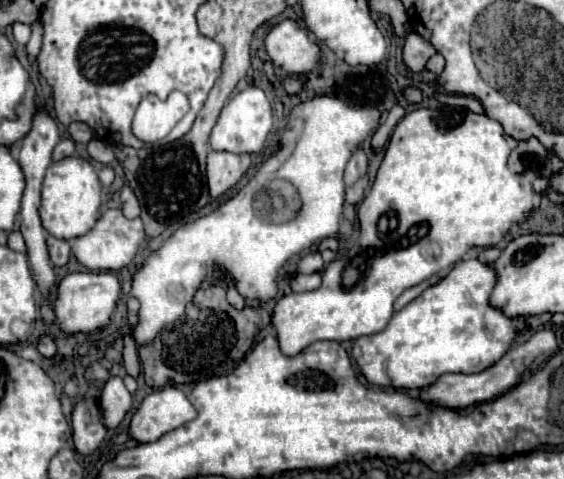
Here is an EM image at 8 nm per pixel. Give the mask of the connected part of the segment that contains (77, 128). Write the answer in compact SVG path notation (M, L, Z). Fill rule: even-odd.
M72 122L72 124L68 126L68 130L70 130L70 136L72 136L76 142L90 142L90 140L94 138L94 132L92 132L86 124L82 124L82 122Z

